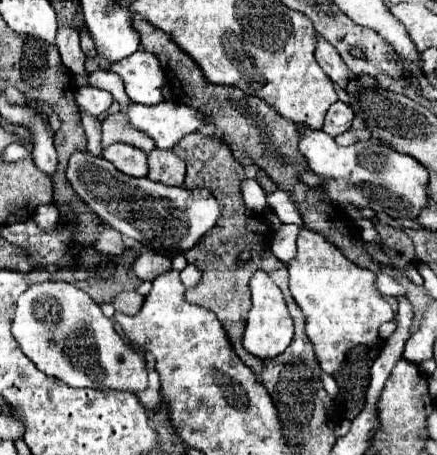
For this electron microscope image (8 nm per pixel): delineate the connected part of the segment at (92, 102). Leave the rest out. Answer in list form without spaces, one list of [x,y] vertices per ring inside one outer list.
[[[86,85],[86,87],[80,87],[76,91],[74,101],[76,101],[80,111],[98,117],[98,115],[106,113],[108,107],[112,105],[112,95],[108,91],[102,91],[102,89],[96,89],[92,85]]]

